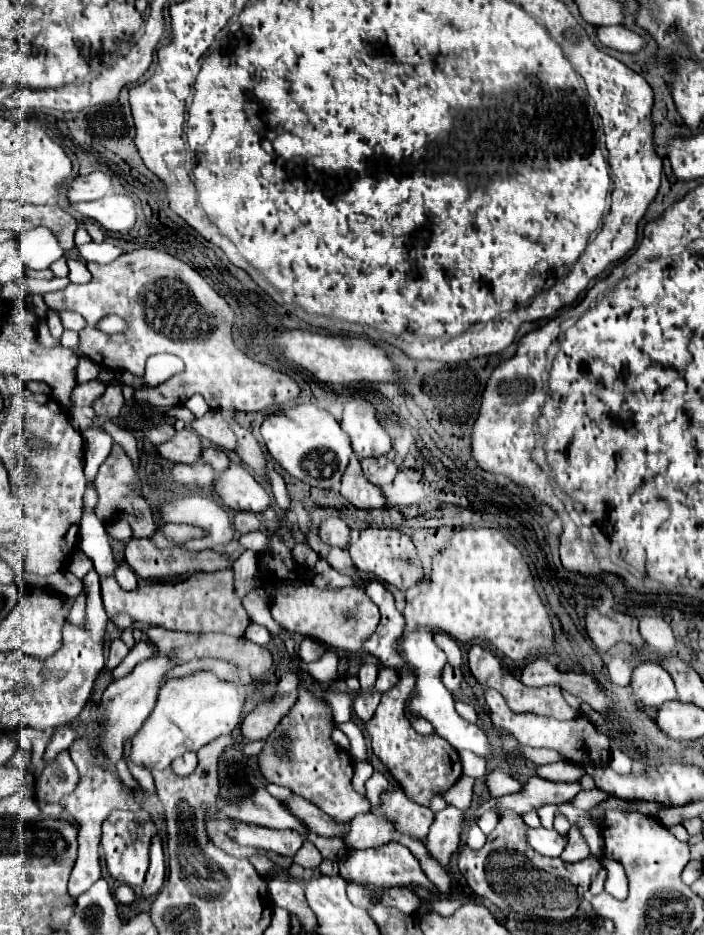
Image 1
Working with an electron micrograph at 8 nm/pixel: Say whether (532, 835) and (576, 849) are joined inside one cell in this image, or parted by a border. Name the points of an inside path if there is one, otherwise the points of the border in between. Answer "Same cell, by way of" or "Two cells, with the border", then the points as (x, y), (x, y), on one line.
Two cells, with the border (560, 858), (562, 851), (564, 851), (567, 845), (567, 836)

